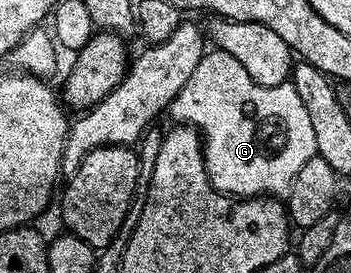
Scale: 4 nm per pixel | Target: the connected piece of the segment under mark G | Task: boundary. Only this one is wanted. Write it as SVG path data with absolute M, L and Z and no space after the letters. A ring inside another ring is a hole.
M208 50L205 51L204 57L200 59L198 62L198 66L194 66L194 74L190 74L190 79L186 81L186 86L182 86L182 90L179 92L177 96L172 99L172 107L170 109L170 116L173 116L173 121L179 122L184 126L191 126L196 129L197 132L200 133L202 137L202 143L204 146L204 165L206 166L206 170L208 171L208 179L211 180L213 188L216 189L217 192L221 194L227 194L232 198L284 198L287 197L288 191L290 190L290 186L294 182L294 178L298 174L298 170L302 170L302 166L306 166L306 162L310 162L310 158L314 158L316 156L316 143L314 142L314 126L310 123L310 113L306 110L306 102L302 102L302 98L298 98L298 90L295 86L293 86L290 82L287 82L278 86L270 86L267 88L266 86L259 85L258 82L254 82L250 78L250 74L246 72L239 64L238 59L232 57L230 54L219 51L219 50Z

